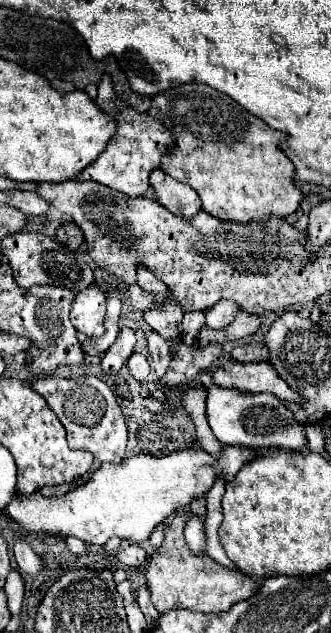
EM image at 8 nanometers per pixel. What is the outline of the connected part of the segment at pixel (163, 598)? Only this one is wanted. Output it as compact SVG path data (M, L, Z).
M191 514L169 518L169 528L165 530L163 544L147 560L143 574L151 592L151 602L157 612L167 612L171 608L187 608L195 612L225 612L231 604L249 598L257 590L257 582L237 568L219 566L209 556L193 556L183 538L183 528L189 516Z

